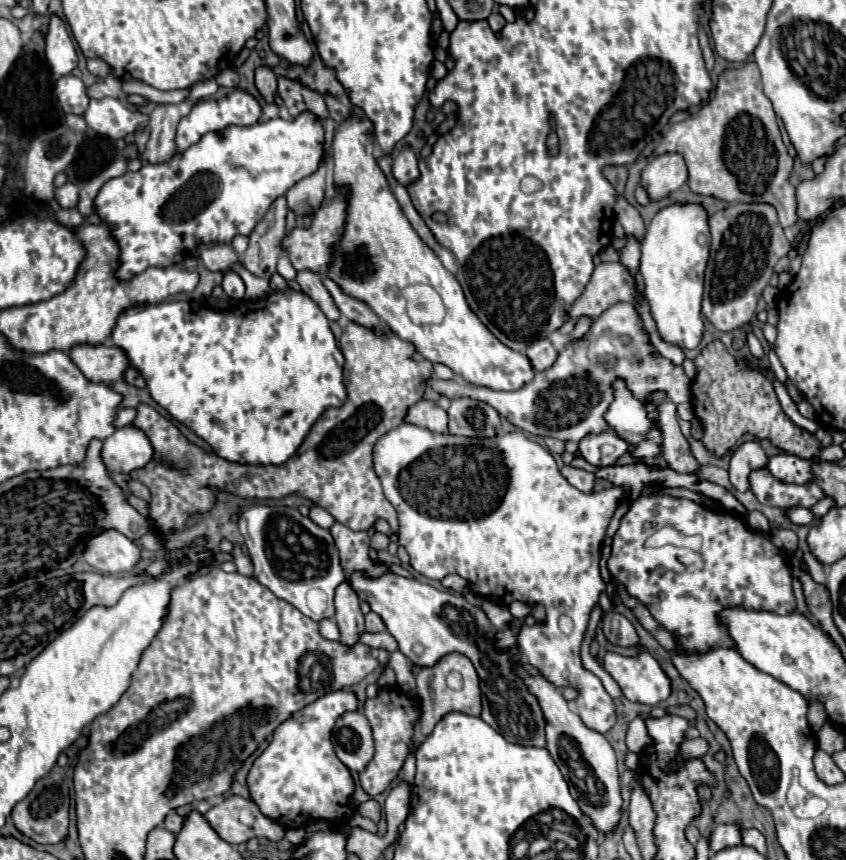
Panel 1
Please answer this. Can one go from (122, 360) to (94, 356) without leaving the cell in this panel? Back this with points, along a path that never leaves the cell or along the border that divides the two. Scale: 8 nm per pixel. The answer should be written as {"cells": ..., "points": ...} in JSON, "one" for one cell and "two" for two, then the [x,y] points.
{"cells":"one","points":[[115,351]]}

